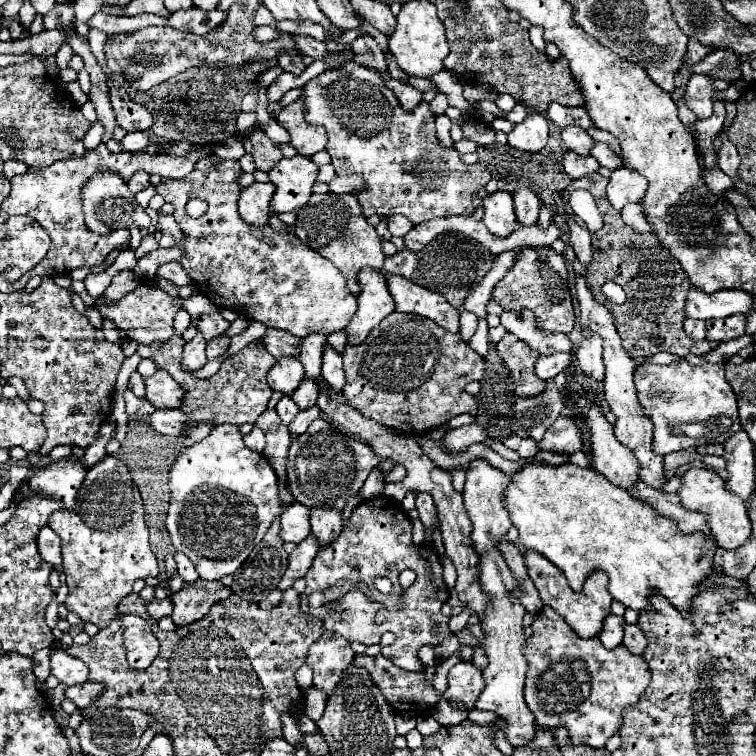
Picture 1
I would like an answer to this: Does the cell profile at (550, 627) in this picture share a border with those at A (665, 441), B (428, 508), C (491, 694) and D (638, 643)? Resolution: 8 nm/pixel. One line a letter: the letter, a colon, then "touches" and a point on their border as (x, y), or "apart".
A: apart
B: apart
C: touches (524, 686)
D: touches (630, 650)

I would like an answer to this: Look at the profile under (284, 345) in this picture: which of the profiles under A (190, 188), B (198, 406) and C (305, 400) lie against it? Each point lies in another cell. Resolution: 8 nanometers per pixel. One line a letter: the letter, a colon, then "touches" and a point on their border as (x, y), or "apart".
A: touches (286, 331)
B: touches (267, 350)
C: apart

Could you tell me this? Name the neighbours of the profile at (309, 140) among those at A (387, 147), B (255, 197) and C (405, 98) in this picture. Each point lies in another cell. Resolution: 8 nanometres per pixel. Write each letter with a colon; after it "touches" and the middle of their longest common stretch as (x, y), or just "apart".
A: touches (315, 123)
B: apart
C: apart

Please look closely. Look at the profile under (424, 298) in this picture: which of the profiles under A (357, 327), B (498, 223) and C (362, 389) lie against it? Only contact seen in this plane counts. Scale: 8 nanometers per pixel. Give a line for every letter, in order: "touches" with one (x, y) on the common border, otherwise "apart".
A: touches (390, 292)
B: apart
C: touches (430, 319)

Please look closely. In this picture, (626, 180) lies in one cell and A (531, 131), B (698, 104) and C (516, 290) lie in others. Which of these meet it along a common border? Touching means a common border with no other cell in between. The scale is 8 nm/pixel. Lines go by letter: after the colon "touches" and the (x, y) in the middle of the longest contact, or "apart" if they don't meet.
A: apart
B: apart
C: apart

